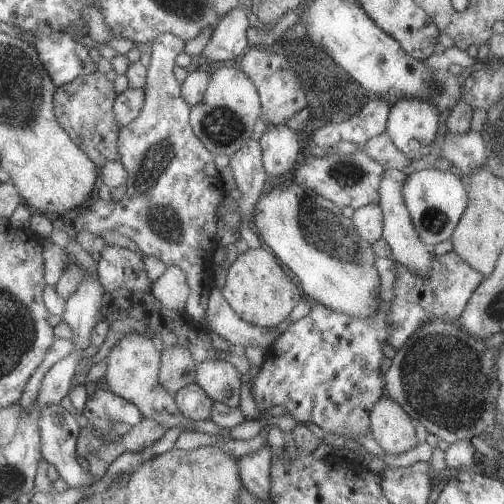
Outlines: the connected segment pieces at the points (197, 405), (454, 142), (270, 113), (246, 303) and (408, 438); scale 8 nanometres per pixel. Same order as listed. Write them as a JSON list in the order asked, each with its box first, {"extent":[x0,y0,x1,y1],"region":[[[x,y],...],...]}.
[{"extent":[174,382,213,421],"region":[[[193,382],[180,388],[174,394],[174,401],[184,417],[192,421],[210,419],[213,401],[197,386],[197,383]]]},{"extent":[430,131,485,174],"region":[[[445,131],[443,136],[432,140],[430,154],[449,160],[463,174],[472,173],[473,169],[485,167],[485,145],[477,131],[453,134]]]},{"extent":[237,46,308,125],"region":[[[254,46],[237,59],[239,68],[255,85],[261,107],[261,119],[266,125],[283,125],[294,113],[308,106],[304,89],[295,68],[289,66],[286,54],[274,54],[261,46]]]},{"extent":[220,247,302,329],"region":[[[257,247],[237,253],[220,288],[223,298],[239,318],[260,327],[273,329],[285,320],[296,306],[302,304],[299,288],[291,282],[283,268],[278,258],[267,248]]]},{"extent":[367,396,416,454],"region":[[[388,396],[375,402],[367,416],[369,431],[385,454],[399,454],[416,446],[415,429],[407,413]]]}]

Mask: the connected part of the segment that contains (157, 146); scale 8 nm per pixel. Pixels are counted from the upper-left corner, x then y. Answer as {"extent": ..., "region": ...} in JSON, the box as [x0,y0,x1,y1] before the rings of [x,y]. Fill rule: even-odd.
{"extent":[72,34,225,326],"region":[[[158,34],[151,42],[150,63],[146,68],[146,79],[142,91],[144,101],[135,121],[122,126],[118,134],[118,161],[128,173],[126,190],[118,201],[104,201],[95,198],[89,208],[72,221],[76,233],[87,230],[99,235],[106,230],[115,230],[130,238],[142,256],[151,255],[164,262],[166,266],[179,267],[185,273],[188,284],[188,297],[184,304],[183,314],[195,324],[203,326],[206,318],[205,309],[210,290],[214,286],[211,256],[218,247],[216,238],[216,208],[223,200],[225,190],[219,182],[219,172],[213,163],[214,155],[193,134],[189,124],[190,106],[183,100],[180,85],[173,75],[175,57],[183,52],[184,42],[174,34]]]}

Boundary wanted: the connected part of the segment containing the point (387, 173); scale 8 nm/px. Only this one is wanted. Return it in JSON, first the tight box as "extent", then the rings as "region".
{"extent":[378,169,434,279],"region":[[[385,169],[381,175],[378,188],[378,205],[382,210],[382,237],[389,245],[391,250],[390,256],[397,265],[404,266],[413,274],[420,275],[421,278],[425,279],[430,274],[431,261],[434,254],[430,247],[421,242],[407,208],[405,208],[405,203],[402,199],[402,184],[405,177],[401,171],[393,169]]]}

